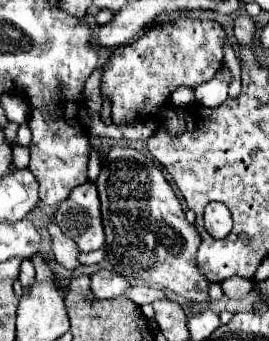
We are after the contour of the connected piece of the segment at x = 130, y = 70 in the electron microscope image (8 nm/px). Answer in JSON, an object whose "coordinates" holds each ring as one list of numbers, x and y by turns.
{"coordinates":[[178,18,174,22,152,24,132,44,114,48,100,80,100,94,112,104,114,124,142,122,142,114,158,114,176,88,196,88,212,80,222,68,224,36,226,32,214,20]]}

